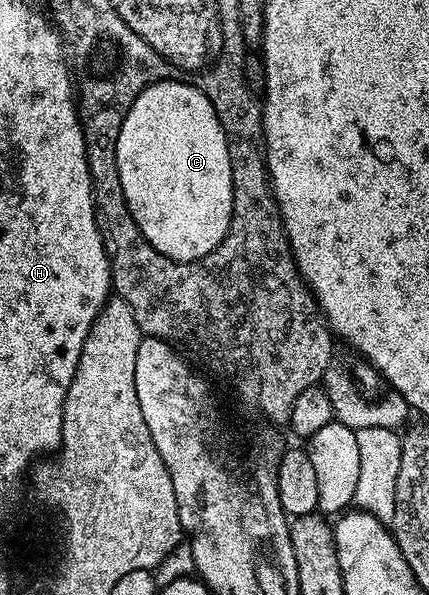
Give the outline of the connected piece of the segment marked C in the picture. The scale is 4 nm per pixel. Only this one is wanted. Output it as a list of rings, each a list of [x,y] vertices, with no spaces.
[[[181,79],[154,81],[131,104],[114,150],[124,202],[147,241],[178,264],[211,255],[224,241],[232,221],[233,168],[225,123],[208,97]]]

